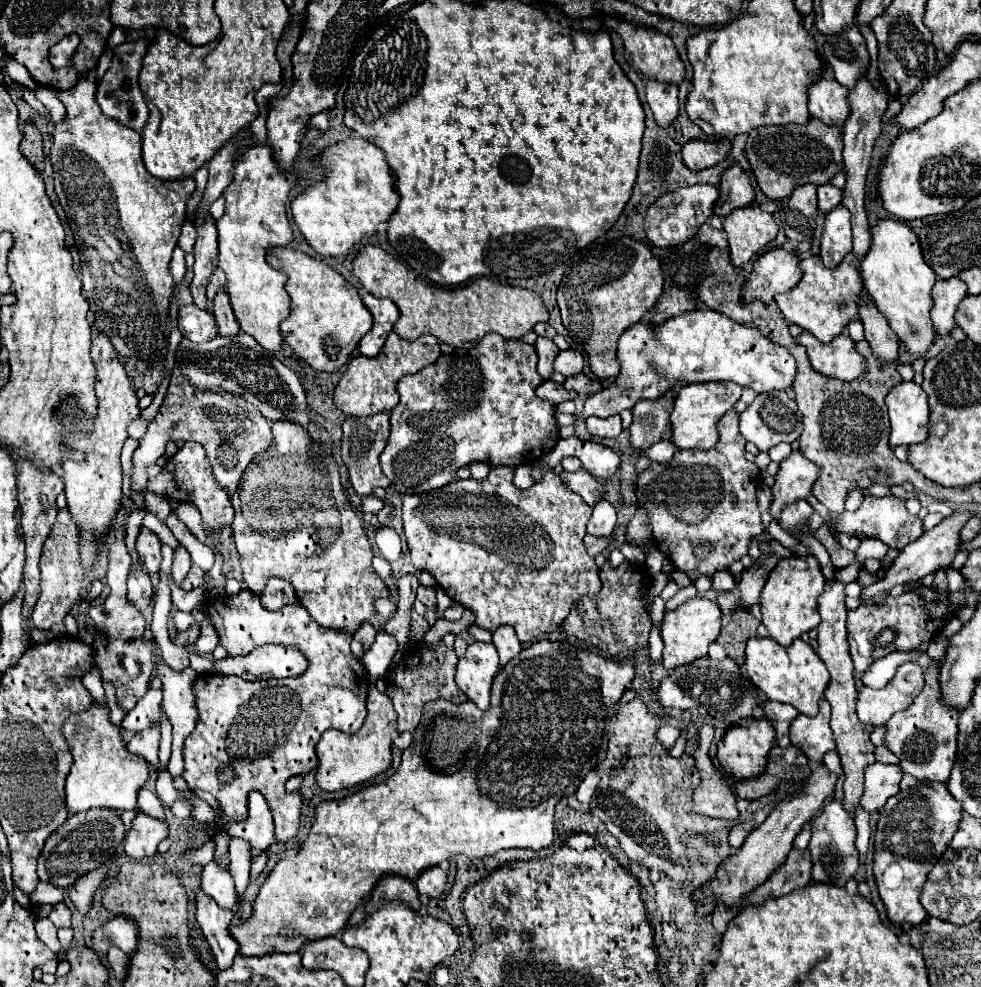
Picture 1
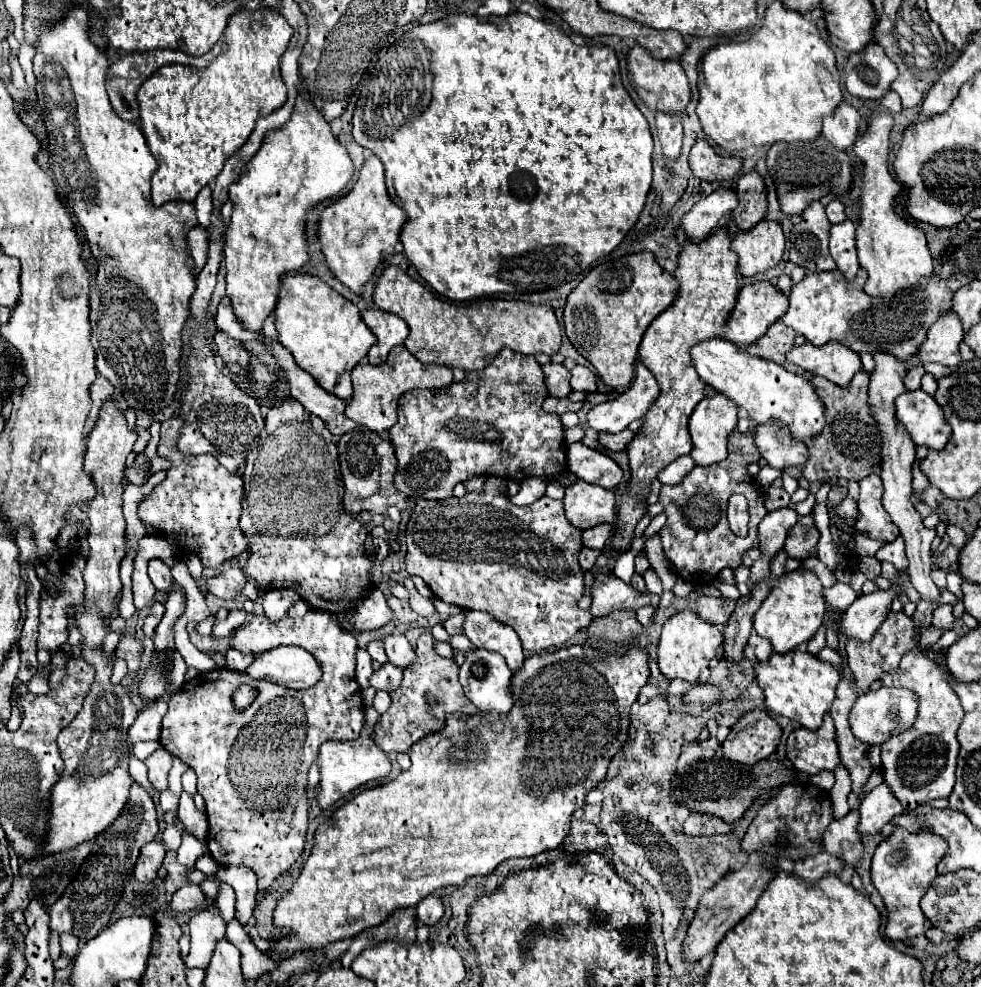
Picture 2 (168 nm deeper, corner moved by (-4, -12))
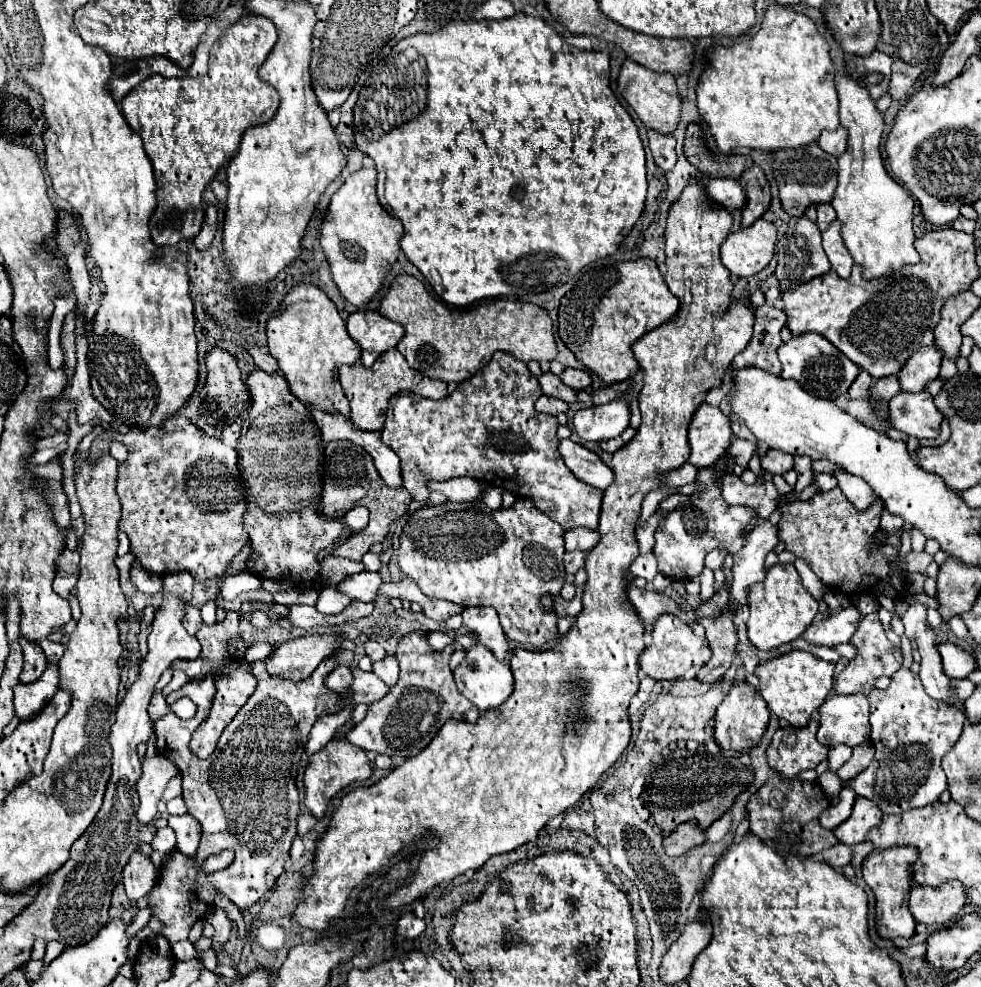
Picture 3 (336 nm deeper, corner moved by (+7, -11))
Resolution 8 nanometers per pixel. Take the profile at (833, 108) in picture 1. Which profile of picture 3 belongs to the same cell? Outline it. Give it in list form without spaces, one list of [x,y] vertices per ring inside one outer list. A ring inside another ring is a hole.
[[[840,125],[836,131],[822,131],[818,145],[830,155],[840,155],[846,151],[846,139],[848,139],[848,131]]]

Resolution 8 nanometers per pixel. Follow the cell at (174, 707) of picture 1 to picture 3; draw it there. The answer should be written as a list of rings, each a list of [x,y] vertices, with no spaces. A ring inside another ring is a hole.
[[[170,815],[168,825],[174,829],[176,839],[178,839],[178,851],[186,857],[196,857],[196,849],[200,843],[200,823],[192,815]]]

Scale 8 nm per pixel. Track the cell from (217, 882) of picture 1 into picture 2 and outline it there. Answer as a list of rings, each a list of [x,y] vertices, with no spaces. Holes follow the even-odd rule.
[[[217,904],[209,906],[207,910],[201,910],[189,920],[189,934],[191,934],[191,950],[185,958],[187,968],[207,968],[209,960],[215,952],[217,940],[225,934],[225,922],[219,914]]]

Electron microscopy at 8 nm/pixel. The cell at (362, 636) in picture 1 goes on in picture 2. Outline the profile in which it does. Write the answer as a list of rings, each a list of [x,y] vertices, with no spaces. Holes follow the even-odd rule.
[[[373,640],[373,642],[369,642],[367,652],[371,654],[373,660],[379,660],[381,664],[387,664],[387,654],[385,654],[385,648],[383,648],[383,642],[381,642],[381,640]]]

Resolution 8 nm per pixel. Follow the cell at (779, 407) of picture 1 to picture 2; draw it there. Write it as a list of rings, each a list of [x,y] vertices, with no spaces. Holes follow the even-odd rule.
[[[761,424],[755,428],[755,444],[771,468],[783,470],[787,466],[803,466],[809,458],[807,446],[789,436],[787,428],[775,424]]]

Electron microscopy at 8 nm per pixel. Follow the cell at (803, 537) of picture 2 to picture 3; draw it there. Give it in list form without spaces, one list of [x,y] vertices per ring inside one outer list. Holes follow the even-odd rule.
[[[834,487],[826,493],[818,491],[808,501],[784,503],[780,505],[780,509],[782,509],[782,519],[778,523],[780,527],[778,537],[786,545],[786,551],[794,553],[798,559],[804,559],[810,565],[810,569],[820,577],[820,581],[824,581],[830,589],[836,589],[842,593],[858,593],[858,591],[874,593],[876,589],[880,589],[888,597],[896,597],[902,593],[904,585],[900,575],[888,567],[888,559],[878,551],[880,543],[874,541],[874,533],[878,531],[878,523],[880,523],[882,503],[874,503],[874,507],[870,507],[868,511],[856,511],[854,505],[840,491],[840,487]]]

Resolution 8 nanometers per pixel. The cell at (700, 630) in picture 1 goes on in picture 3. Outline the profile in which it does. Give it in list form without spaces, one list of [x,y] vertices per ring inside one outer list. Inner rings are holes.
[[[666,613],[658,617],[658,621],[654,623],[652,643],[650,647],[644,649],[638,663],[648,677],[656,681],[664,681],[664,679],[680,679],[688,669],[700,669],[702,665],[706,665],[708,659],[710,659],[708,641],[698,637],[688,623],[682,623],[676,615]]]

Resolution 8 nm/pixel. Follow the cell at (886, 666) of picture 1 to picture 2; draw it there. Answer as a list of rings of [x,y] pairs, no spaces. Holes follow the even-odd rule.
[[[917,648],[909,650],[901,658],[899,670],[895,674],[883,676],[883,684],[886,687],[909,688],[919,696],[915,724],[881,744],[883,782],[901,802],[903,810],[913,812],[917,806],[929,800],[947,798],[953,790],[955,762],[959,754],[957,728],[963,720],[963,708],[957,700],[957,694],[947,684],[945,672]]]

